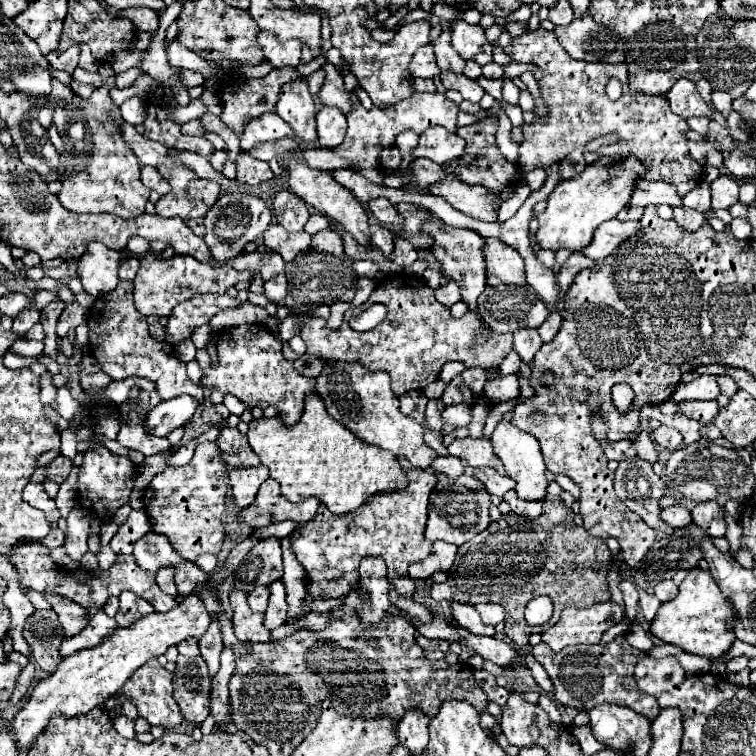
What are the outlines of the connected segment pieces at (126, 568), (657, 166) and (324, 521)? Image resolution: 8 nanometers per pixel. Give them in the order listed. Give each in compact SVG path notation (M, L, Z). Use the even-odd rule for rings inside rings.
M27 540L27 542L23 542L21 546L17 546L11 552L9 562L21 574L21 580L19 580L21 588L59 594L59 596L65 596L69 600L75 600L79 606L83 606L87 610L91 610L91 608L103 608L111 596L119 596L123 590L131 590L133 594L145 598L147 602L151 602L155 606L157 612L169 612L173 606L179 604L175 596L163 594L159 590L159 586L155 584L155 574L139 568L135 564L133 556L117 556L117 560L113 562L113 566L109 570L85 572L85 576L77 578L73 572L67 572L65 568L61 568L59 564L55 564L49 554L51 554L51 550L47 546L43 546L39 540Z
M541 28L521 36L519 40L511 40L505 50L511 50L513 60L535 62L543 70L539 90L551 112L547 120L535 120L535 124L523 126L525 142L519 146L519 168L523 172L531 172L535 168L547 170L555 160L563 160L573 152L575 146L585 146L597 136L617 132L621 142L607 146L603 154L623 158L637 156L649 168L643 177L645 180L673 184L679 196L685 196L701 183L703 167L691 158L685 148L683 132L687 130L687 122L671 112L665 96L631 96L625 64L577 62L559 48L553 34ZM613 76L623 84L623 94L617 102L611 102L605 94L605 84Z
M405 466L405 474L409 480L405 490L375 494L371 500L365 500L357 510L347 514L333 514L325 504L321 504L315 518L289 536L299 564L303 564L309 576L307 602L347 594L347 588L357 582L361 558L373 554L383 554L389 584L397 588L401 596L413 598L415 580L409 578L407 568L411 562L425 560L431 554L433 544L423 536L423 530L427 524L429 494L437 484L437 476L431 470L419 470L413 466Z

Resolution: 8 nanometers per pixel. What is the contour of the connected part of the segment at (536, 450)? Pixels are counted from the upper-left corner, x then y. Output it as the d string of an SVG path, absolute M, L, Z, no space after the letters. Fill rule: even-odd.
M507 418L499 422L499 426L495 428L493 436L491 436L495 454L501 458L507 476L511 476L515 480L515 492L519 498L523 500L543 500L547 494L547 478L545 478L545 462L541 456L541 448L535 436L515 428Z

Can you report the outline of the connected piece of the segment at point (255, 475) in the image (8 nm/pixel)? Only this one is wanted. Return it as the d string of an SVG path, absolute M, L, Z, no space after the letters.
M265 466L257 468L237 468L229 472L229 482L233 490L233 500L237 506L247 508L255 502L259 486L269 478L269 470Z

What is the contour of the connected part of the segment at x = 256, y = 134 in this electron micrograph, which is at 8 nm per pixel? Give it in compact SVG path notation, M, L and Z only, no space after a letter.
M273 112L263 114L245 126L241 136L241 148L249 150L257 142L271 142L285 136L291 136L291 126L287 126L285 120Z

